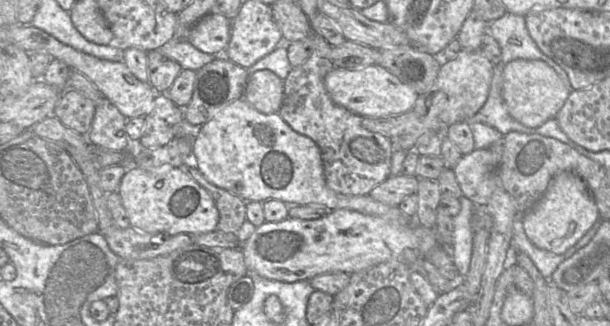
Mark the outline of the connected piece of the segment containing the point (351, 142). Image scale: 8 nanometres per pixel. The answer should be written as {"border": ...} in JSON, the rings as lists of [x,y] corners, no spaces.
{"border":[[[313,34],[314,50],[300,66],[291,68],[283,80],[280,117],[295,132],[313,140],[320,149],[327,186],[342,195],[369,195],[371,190],[390,177],[393,155],[392,139],[362,126],[362,117],[335,104],[325,85],[325,76],[334,69],[332,46],[320,35]]]}

